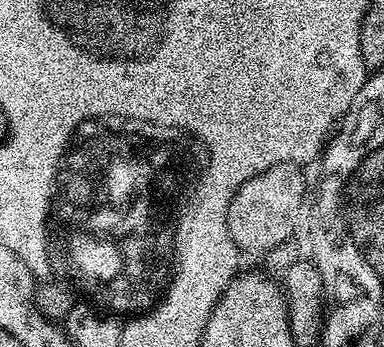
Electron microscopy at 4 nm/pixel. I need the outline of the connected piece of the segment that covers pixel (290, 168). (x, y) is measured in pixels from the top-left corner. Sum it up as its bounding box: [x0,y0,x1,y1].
[227,161,308,254]

